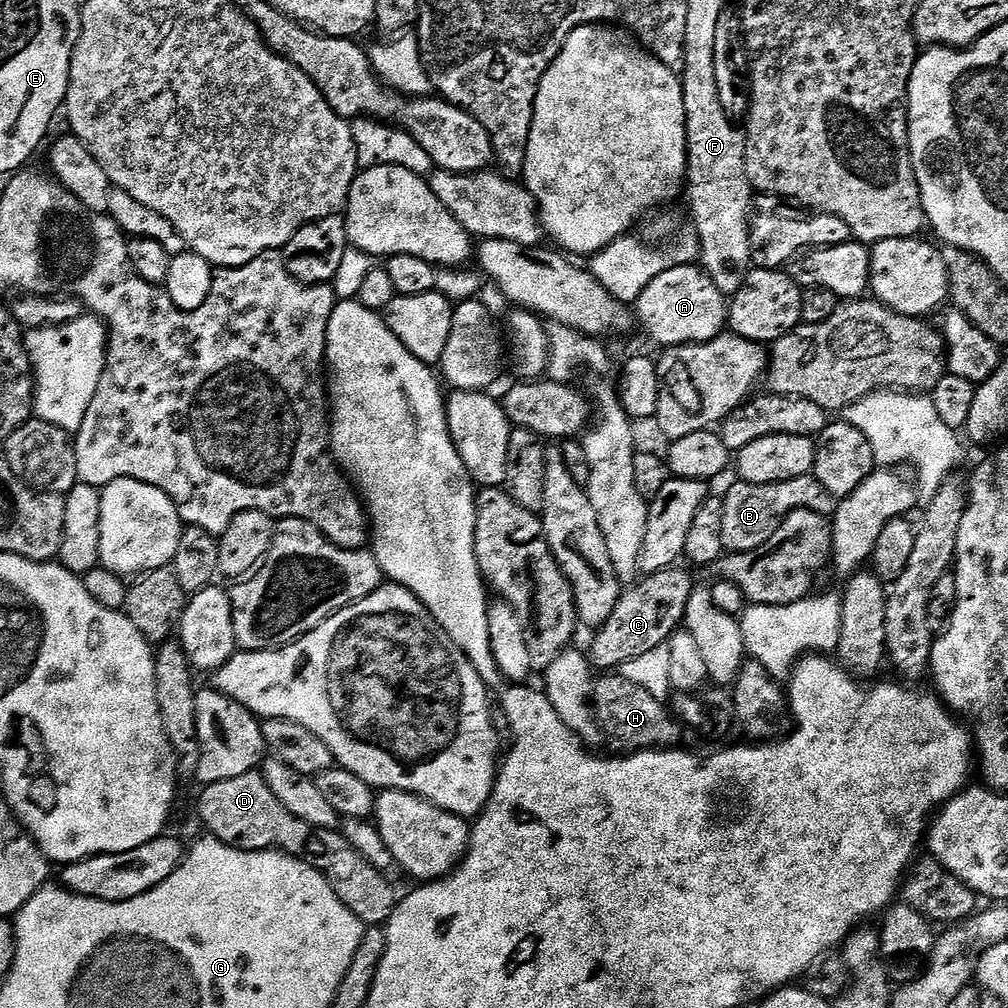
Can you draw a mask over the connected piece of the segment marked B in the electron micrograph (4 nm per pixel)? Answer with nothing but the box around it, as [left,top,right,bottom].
[722,474,838,553]

